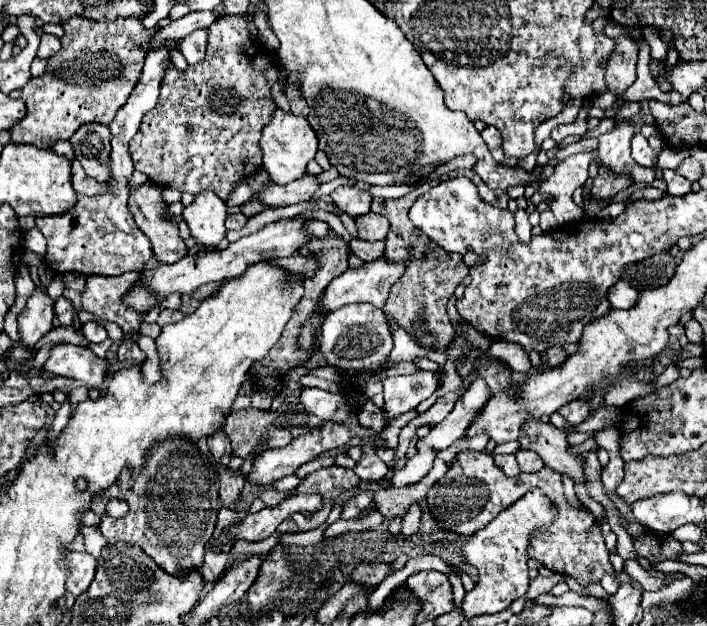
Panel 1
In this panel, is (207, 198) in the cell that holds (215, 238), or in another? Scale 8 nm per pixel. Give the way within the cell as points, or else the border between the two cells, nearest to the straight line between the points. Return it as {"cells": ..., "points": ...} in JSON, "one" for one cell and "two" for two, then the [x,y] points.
{"cells":"one","points":[[210,233]]}

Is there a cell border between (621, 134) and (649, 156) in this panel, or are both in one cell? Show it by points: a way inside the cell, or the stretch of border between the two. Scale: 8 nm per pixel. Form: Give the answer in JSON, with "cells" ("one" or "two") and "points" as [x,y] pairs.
{"cells":"two","points":[[638,130],[630,143],[631,156],[635,162],[639,163],[639,166],[652,168]]}

